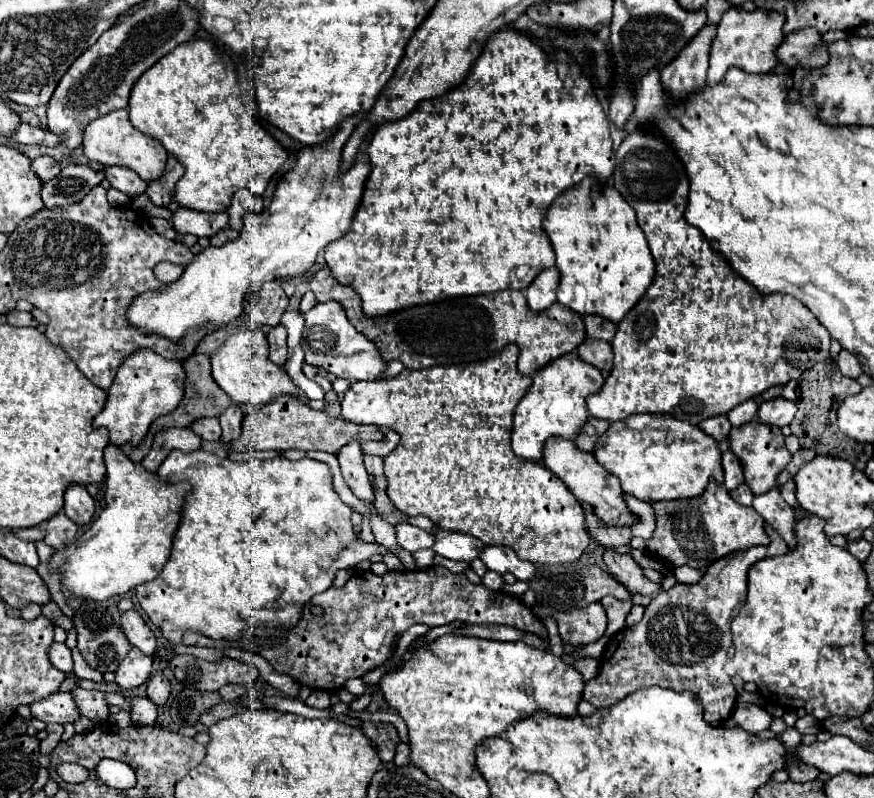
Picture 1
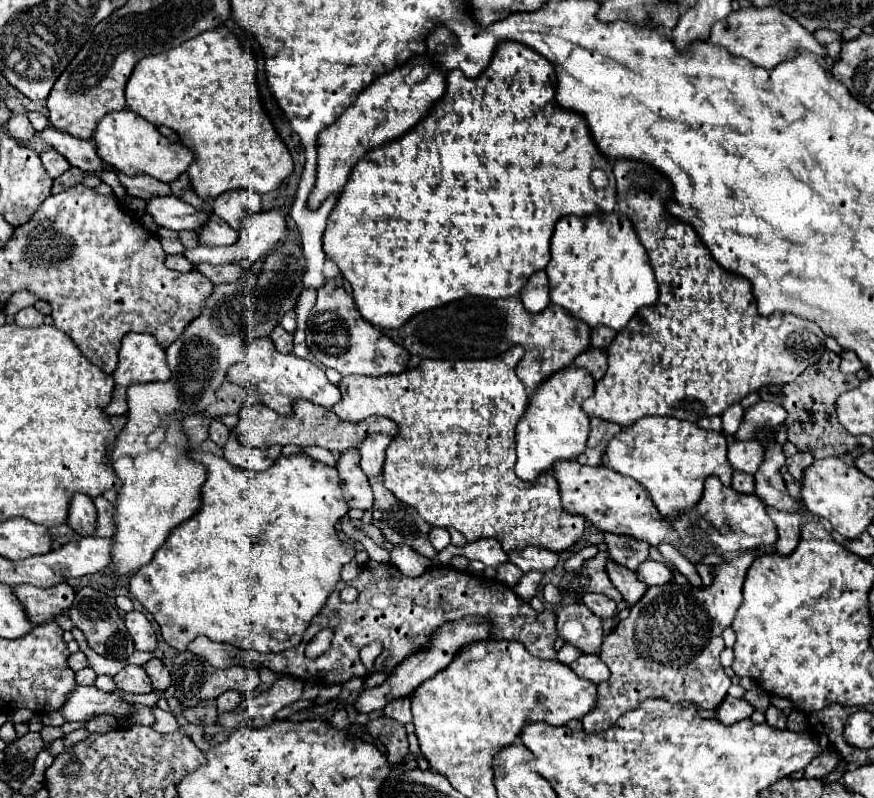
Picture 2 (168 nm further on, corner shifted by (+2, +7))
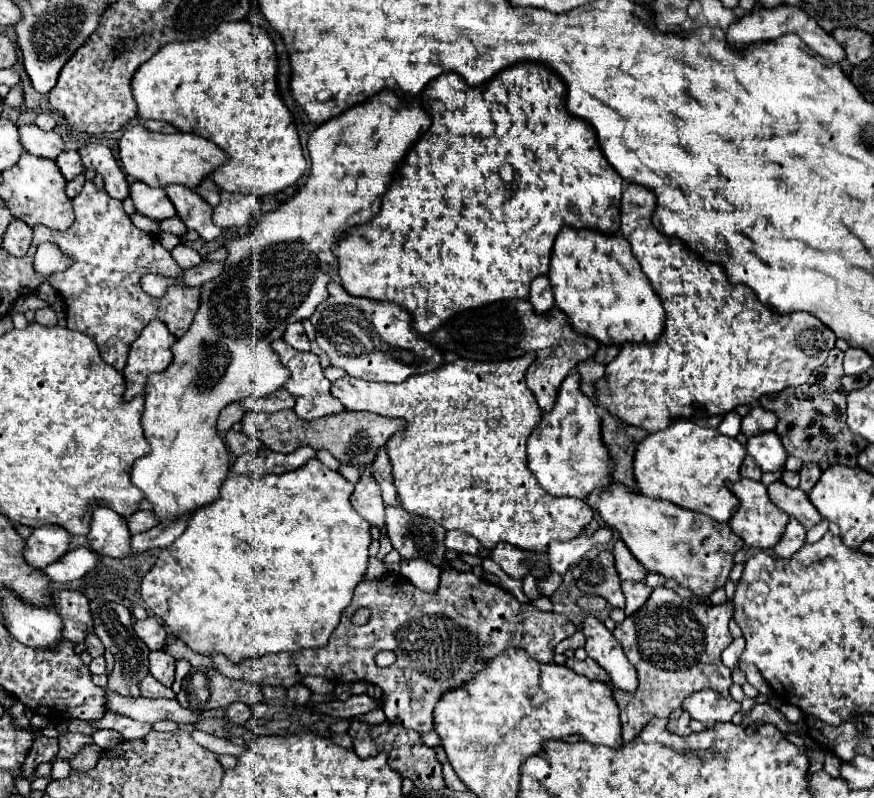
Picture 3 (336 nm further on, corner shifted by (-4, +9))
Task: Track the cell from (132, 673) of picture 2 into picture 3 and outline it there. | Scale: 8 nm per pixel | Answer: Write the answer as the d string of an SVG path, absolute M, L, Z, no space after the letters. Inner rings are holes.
M148 675L142 683L140 683L140 689L142 689L142 695L148 697L148 699L158 699L158 697L166 697L166 699L176 699L174 691L164 687L160 681L156 681L152 675Z

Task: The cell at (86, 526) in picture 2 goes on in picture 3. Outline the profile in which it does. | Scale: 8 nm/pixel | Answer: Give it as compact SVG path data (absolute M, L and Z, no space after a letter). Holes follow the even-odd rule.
M96 507L92 517L92 529L88 533L90 547L108 557L128 557L128 543L132 533L124 519L106 507Z

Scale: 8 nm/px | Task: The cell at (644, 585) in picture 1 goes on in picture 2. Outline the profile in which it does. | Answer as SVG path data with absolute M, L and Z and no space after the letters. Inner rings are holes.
M612 561L606 563L606 569L608 569L610 581L614 583L614 587L622 593L622 597L624 597L628 603L636 603L636 601L646 593L648 585L640 583L634 571L622 569L622 565L614 565Z

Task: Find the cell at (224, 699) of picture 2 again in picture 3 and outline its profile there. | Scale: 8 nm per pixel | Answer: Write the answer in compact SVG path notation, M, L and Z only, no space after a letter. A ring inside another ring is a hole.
M232 703L228 709L226 709L226 717L230 719L230 723L234 725L244 725L252 715L252 709L246 705L246 703Z

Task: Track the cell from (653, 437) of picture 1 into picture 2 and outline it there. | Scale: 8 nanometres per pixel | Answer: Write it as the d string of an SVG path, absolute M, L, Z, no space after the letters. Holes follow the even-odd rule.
M642 417L642 421L636 421L630 425L630 429L622 429L618 435L614 435L606 447L606 453L602 457L602 463L618 473L624 473L632 479L636 479L648 493L656 509L664 517L672 517L678 511L694 507L704 491L704 479L708 475L716 475L723 485L730 485L732 467L726 459L726 447L728 441L718 431L706 431L690 421L678 421L676 417Z

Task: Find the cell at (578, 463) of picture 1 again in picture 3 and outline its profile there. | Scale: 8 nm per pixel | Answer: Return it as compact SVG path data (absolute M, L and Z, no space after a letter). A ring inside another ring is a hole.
M620 483L592 491L588 505L602 515L608 527L620 531L626 547L646 569L650 569L650 573L674 579L680 587L690 589L700 599L706 599L714 589L724 587L734 567L734 555L744 547L744 541L734 535L728 525L716 523L700 513L684 511L668 501L636 495Z

